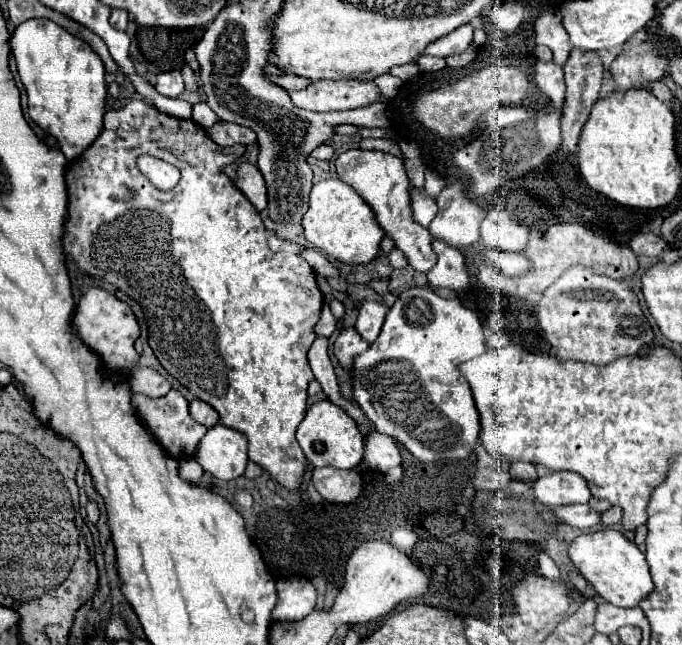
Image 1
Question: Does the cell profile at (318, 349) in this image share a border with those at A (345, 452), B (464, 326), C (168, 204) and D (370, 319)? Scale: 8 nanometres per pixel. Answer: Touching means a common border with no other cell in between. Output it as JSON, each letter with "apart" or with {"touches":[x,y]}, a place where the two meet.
{"A":{"touches":[347,413]},"B":{"touches":[367,417]},"C":{"touches":[308,359]},"D":"apart"}

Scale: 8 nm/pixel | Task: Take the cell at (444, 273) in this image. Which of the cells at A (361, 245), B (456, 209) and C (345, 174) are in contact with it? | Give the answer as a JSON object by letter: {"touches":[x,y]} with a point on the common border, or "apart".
{"A":"apart","B":{"touches":[445,241]},"C":{"touches":[435,253]}}

